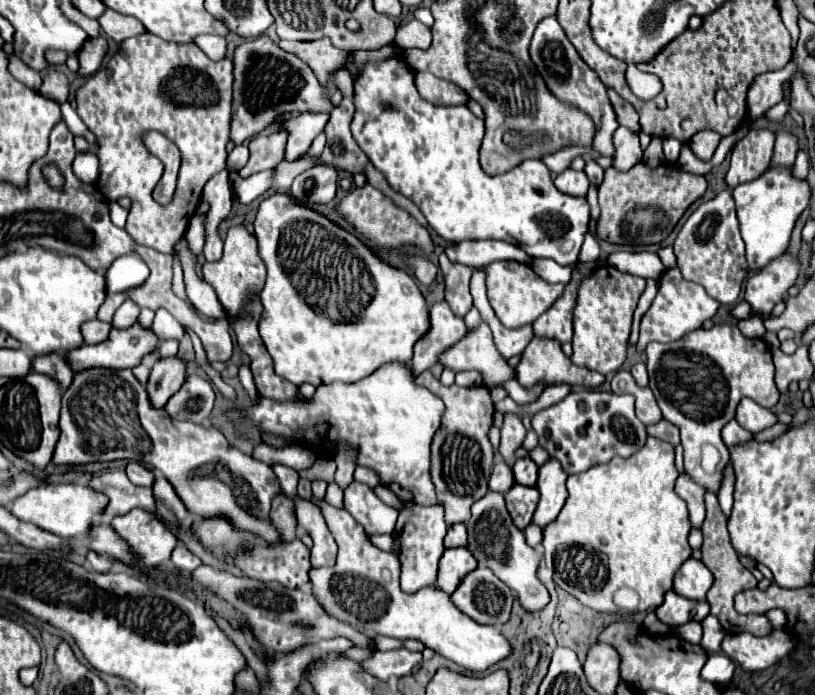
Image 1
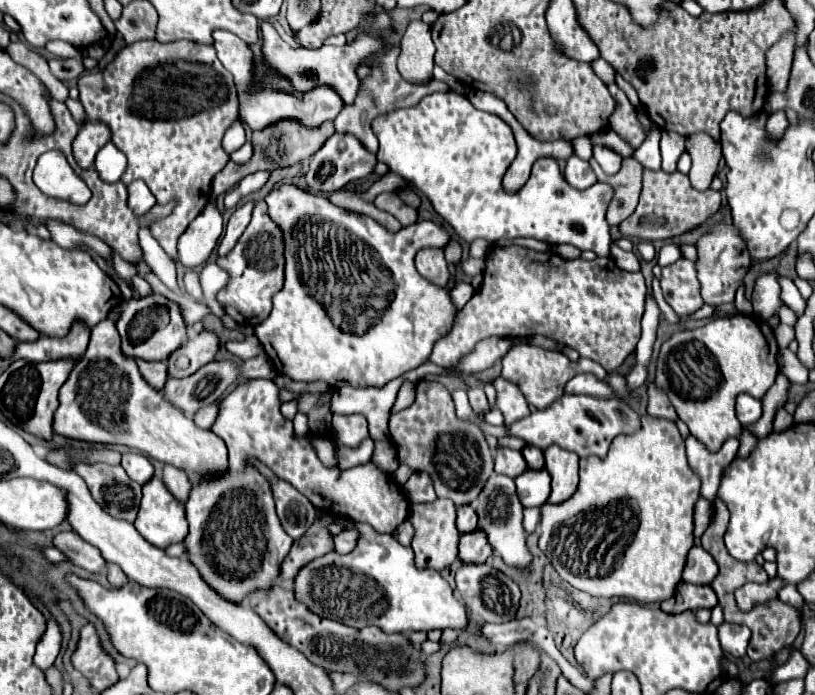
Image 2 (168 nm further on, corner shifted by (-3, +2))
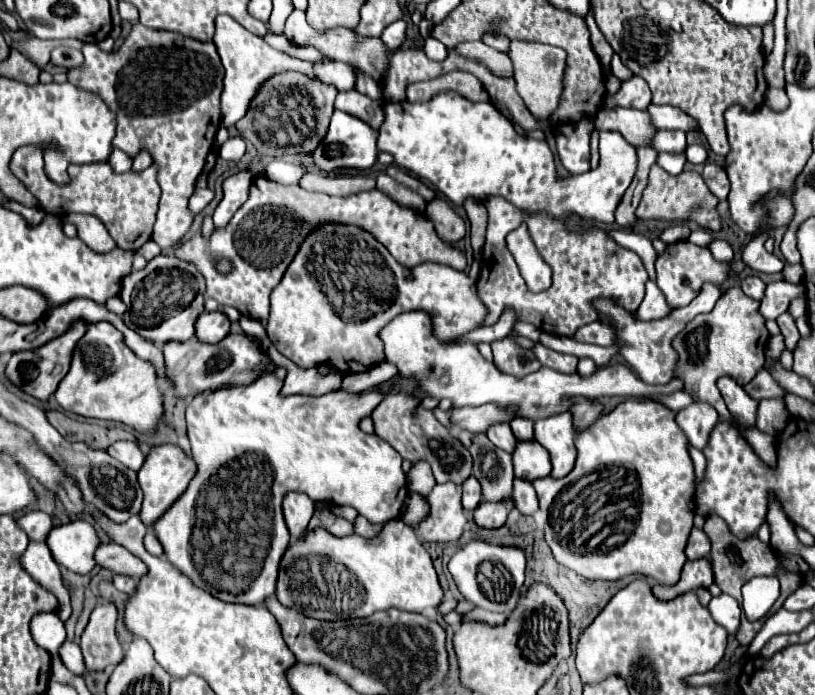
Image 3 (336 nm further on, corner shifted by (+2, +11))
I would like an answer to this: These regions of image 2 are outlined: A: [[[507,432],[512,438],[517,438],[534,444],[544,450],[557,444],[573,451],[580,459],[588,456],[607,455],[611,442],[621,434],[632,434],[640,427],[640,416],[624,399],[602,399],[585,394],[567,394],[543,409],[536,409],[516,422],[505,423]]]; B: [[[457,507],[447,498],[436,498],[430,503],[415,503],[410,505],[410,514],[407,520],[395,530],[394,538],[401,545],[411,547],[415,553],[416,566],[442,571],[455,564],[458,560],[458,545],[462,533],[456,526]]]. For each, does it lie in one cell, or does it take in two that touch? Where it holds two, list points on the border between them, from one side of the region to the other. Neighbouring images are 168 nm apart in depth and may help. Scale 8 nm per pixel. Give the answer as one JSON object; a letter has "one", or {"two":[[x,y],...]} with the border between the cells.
{"A":"one","B":{"two":[[408,519],[414,529],[410,546]]}}

